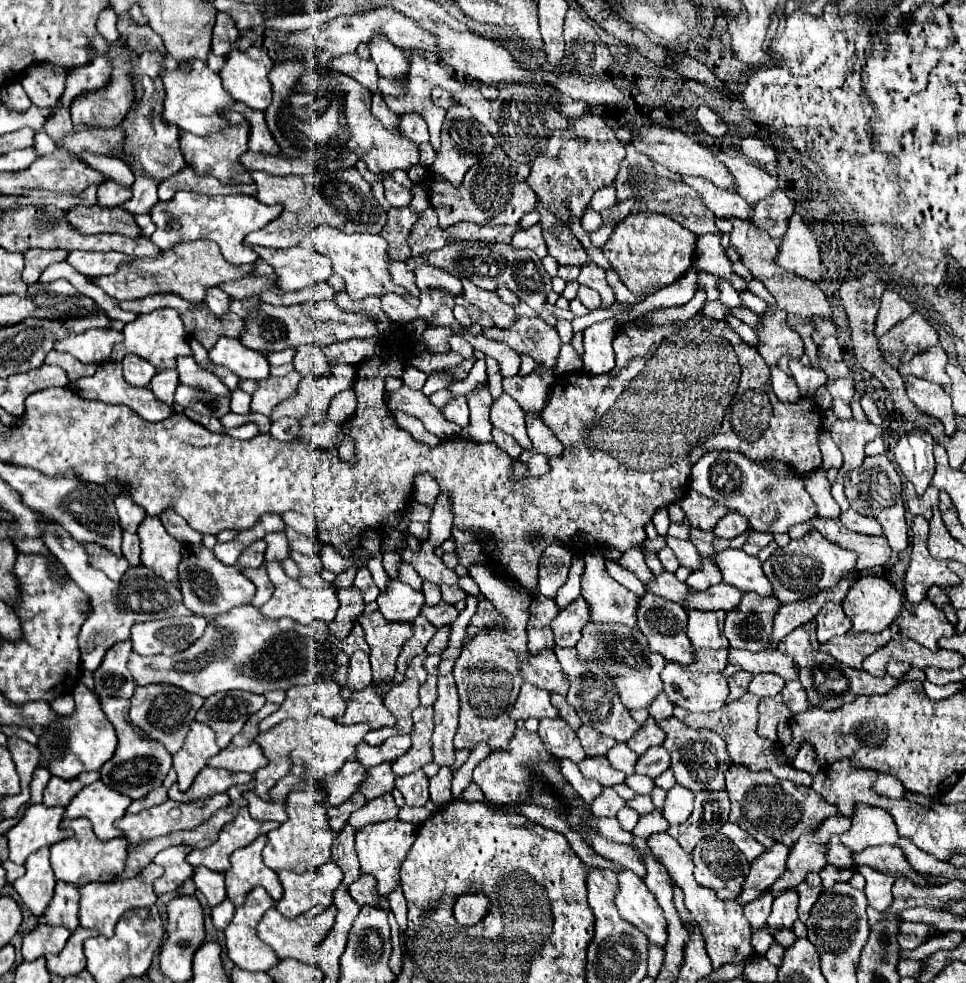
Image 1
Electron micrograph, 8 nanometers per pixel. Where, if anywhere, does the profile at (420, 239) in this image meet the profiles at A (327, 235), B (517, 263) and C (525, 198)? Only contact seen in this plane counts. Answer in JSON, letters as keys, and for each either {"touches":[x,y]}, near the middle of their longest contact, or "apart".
{"A":"apart","B":{"touches":[429,251]},"C":{"touches":[437,218]}}

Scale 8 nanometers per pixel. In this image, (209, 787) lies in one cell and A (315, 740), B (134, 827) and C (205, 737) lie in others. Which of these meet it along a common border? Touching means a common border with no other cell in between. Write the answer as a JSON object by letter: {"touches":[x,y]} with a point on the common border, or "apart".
{"A":"apart","B":{"touches":[196,799]},"C":{"touches":[191,782]}}

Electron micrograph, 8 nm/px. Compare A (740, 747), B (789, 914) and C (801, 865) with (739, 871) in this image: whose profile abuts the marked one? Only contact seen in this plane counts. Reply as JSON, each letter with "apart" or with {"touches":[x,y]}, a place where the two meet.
{"A":"apart","B":"apart","C":"apart"}

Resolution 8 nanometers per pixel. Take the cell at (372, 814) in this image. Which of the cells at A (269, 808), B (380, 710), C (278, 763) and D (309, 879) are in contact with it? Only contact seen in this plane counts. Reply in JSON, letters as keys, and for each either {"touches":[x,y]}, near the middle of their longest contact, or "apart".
{"A":"apart","B":"apart","C":"apart","D":"apart"}

